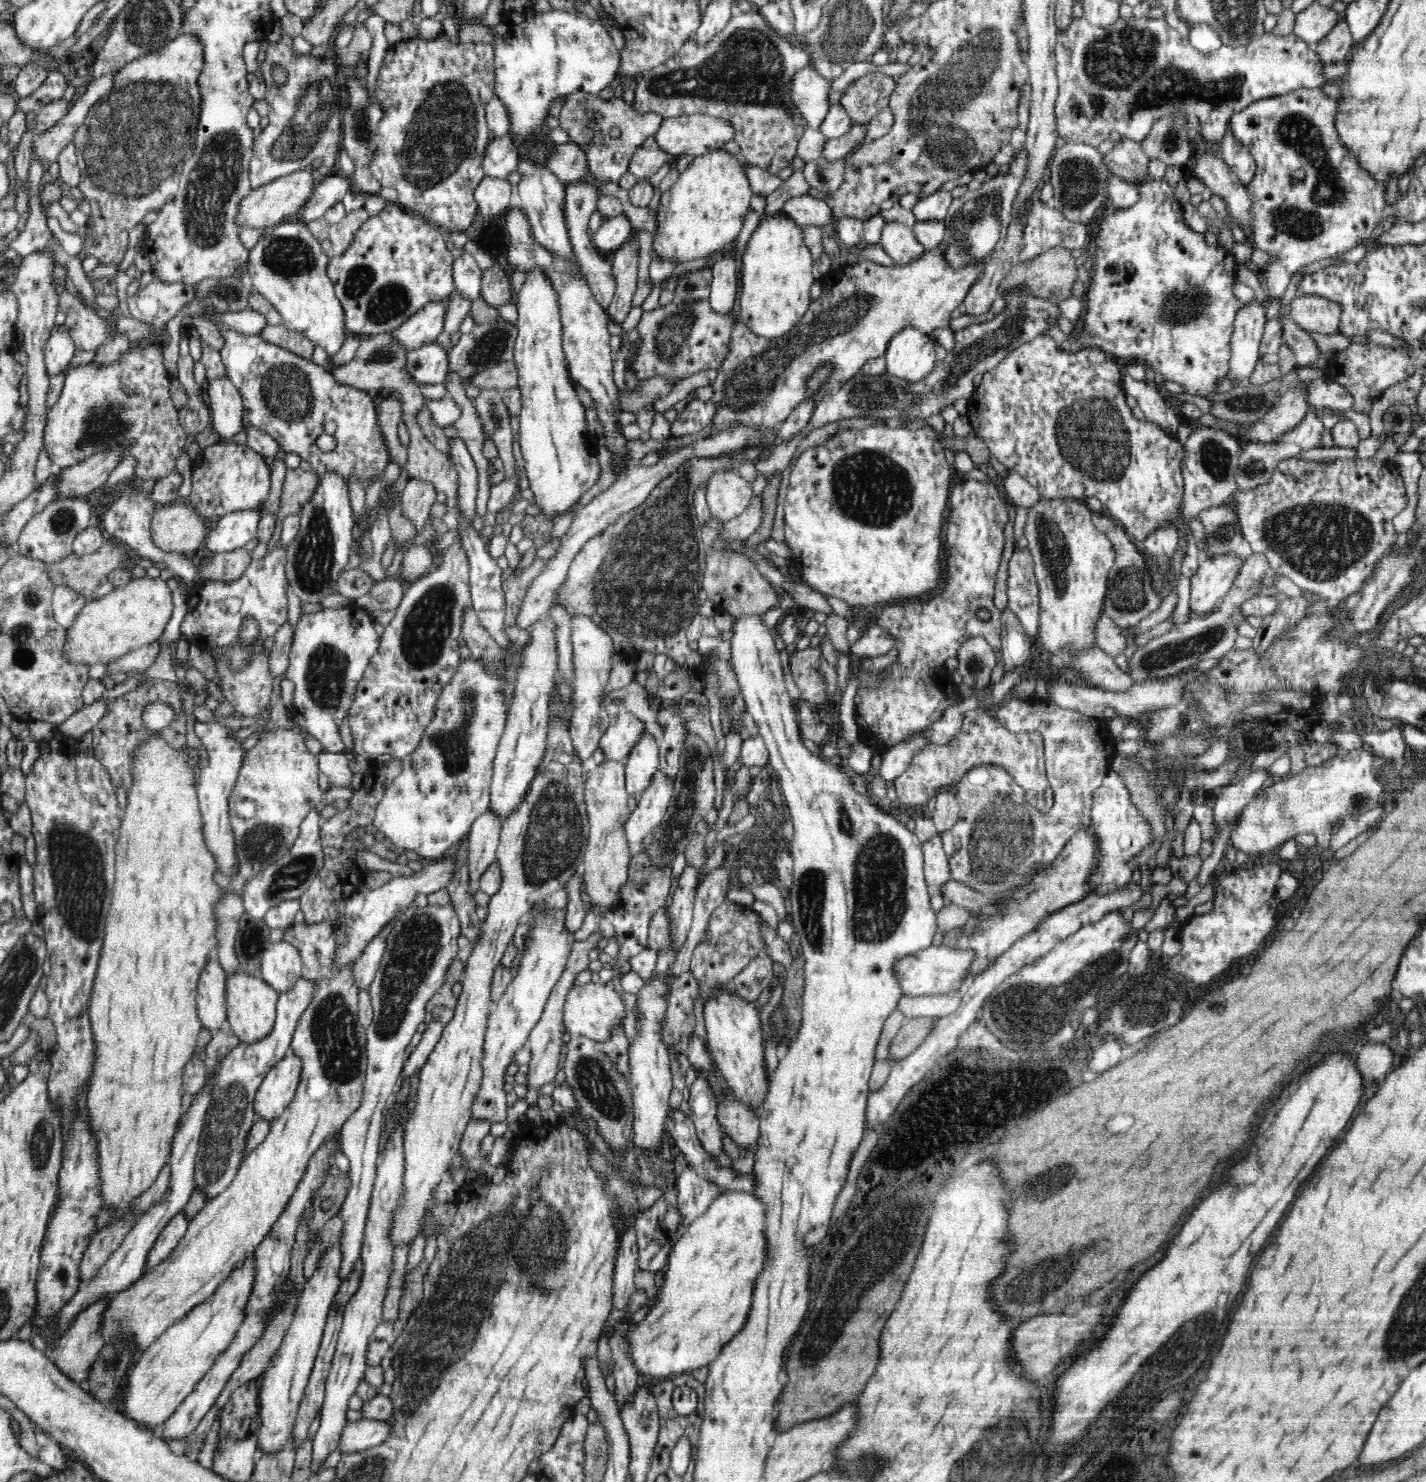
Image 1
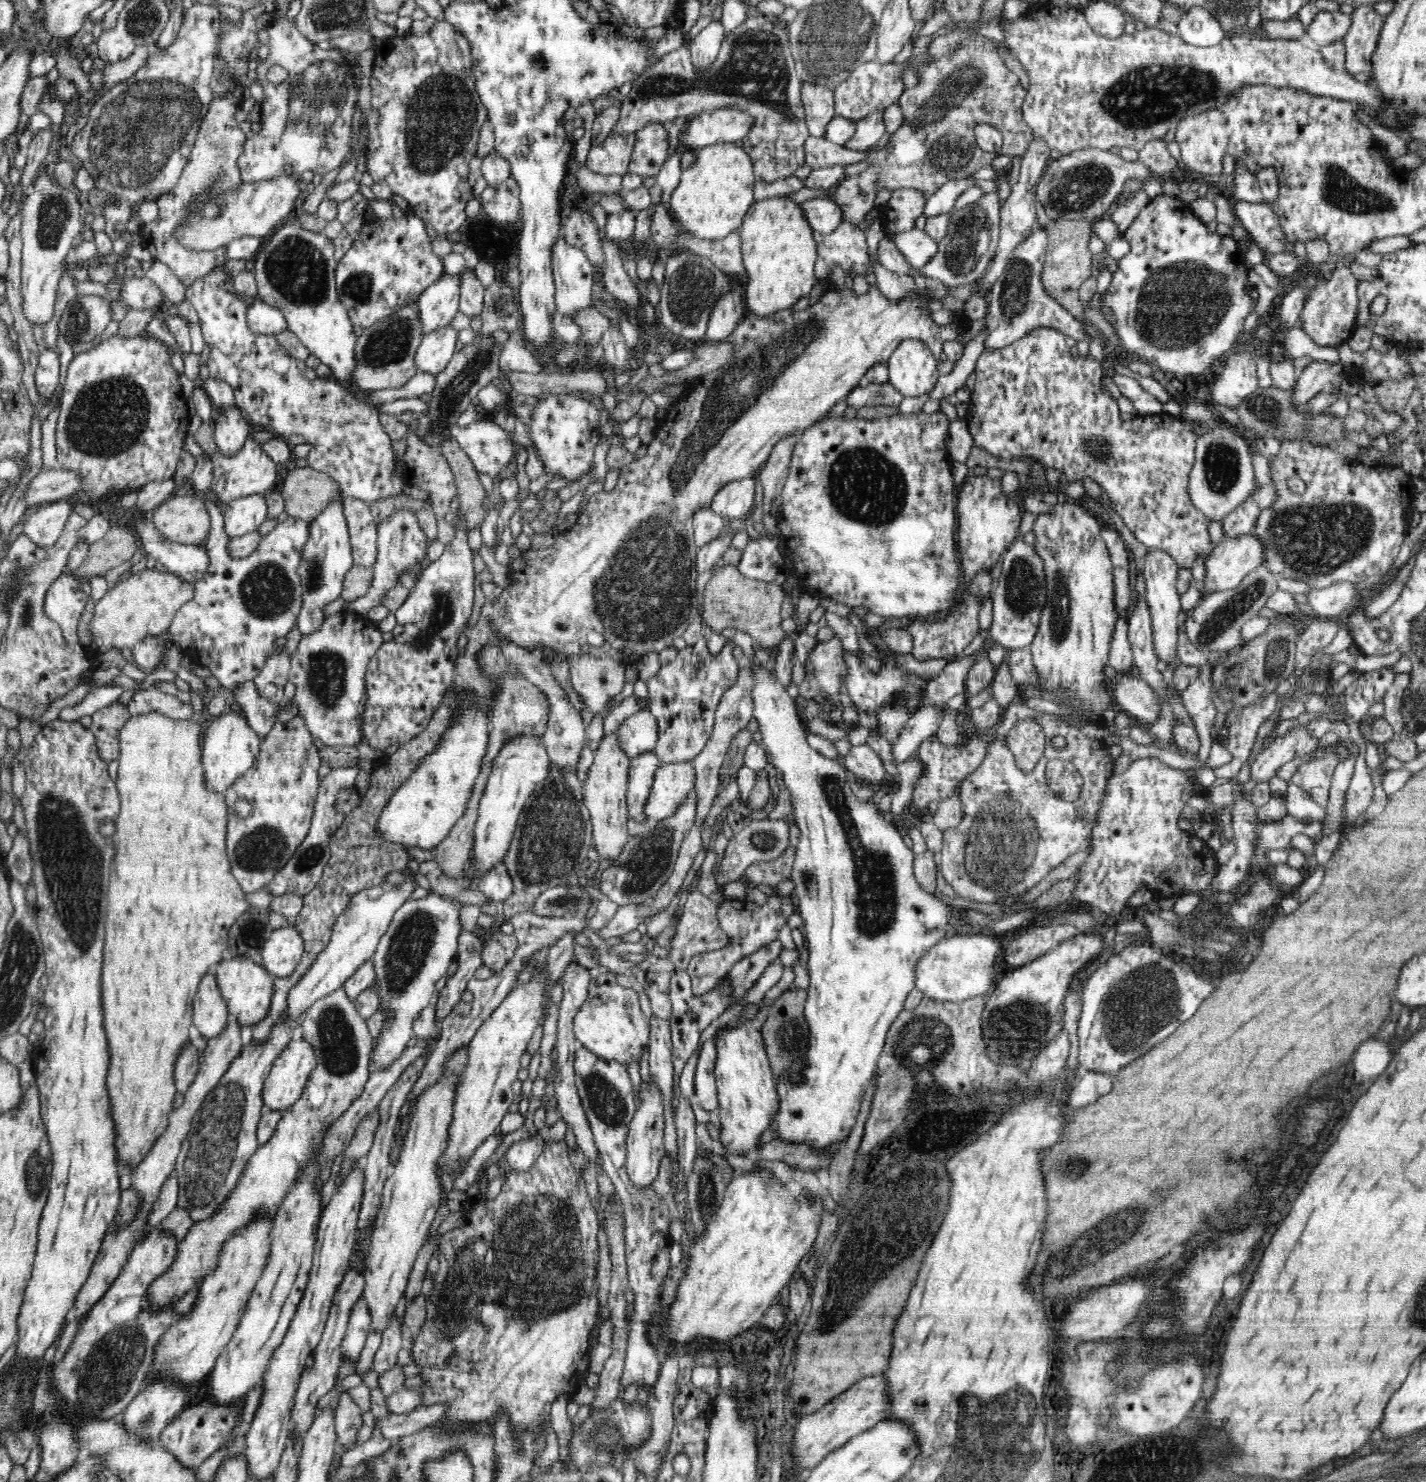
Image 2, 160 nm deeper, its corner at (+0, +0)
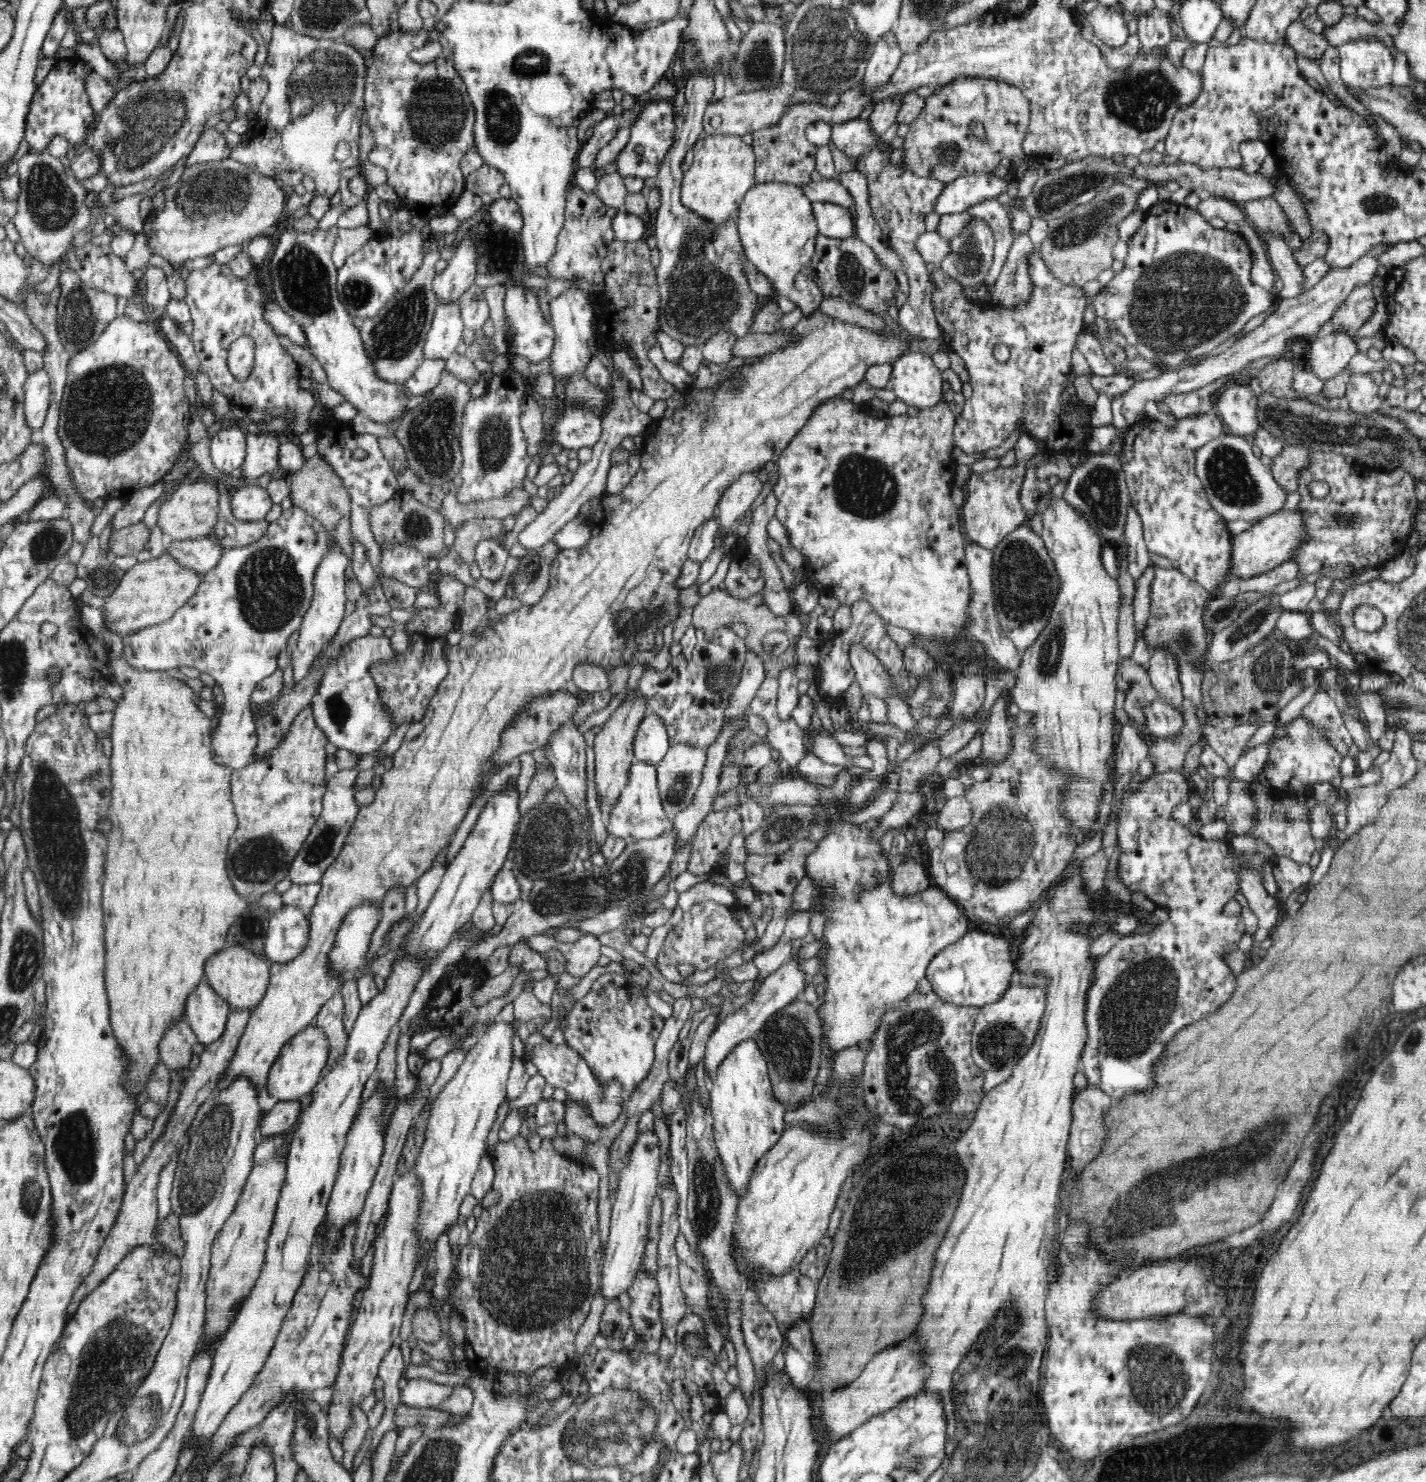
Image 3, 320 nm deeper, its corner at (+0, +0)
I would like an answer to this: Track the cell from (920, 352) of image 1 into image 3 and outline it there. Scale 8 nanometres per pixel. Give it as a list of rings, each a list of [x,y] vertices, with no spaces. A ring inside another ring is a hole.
[[[908,351],[900,355],[891,365],[892,372],[888,388],[891,388],[895,392],[896,398],[905,402],[908,407],[916,406],[920,411],[924,411],[943,400],[942,372],[932,361],[931,354],[922,355],[918,352]]]

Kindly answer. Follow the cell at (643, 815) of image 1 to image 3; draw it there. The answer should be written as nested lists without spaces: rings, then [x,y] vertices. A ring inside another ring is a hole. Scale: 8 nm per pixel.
[[[674,744],[669,746],[667,754],[658,762],[658,789],[670,820],[694,798],[703,778],[706,761],[706,749],[690,744]]]

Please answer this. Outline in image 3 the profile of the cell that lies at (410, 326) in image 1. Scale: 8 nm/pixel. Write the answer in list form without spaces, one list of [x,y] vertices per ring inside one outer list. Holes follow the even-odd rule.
[[[465,237],[456,246],[448,266],[432,280],[432,289],[438,303],[456,303],[476,280],[476,262],[478,260],[476,243]]]

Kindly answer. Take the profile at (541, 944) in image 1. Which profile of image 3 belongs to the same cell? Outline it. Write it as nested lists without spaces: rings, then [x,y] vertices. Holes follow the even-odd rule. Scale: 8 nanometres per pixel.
[[[494,1020],[494,1022],[490,1022],[491,1026],[488,1027],[488,1030],[484,1032],[484,1034],[480,1034],[478,1036],[478,1041],[476,1044],[467,1052],[464,1056],[464,1062],[458,1068],[457,1074],[442,1088],[442,1091],[436,1097],[436,1100],[432,1103],[432,1108],[430,1108],[430,1116],[428,1116],[428,1124],[426,1126],[424,1142],[422,1147],[420,1148],[419,1156],[417,1157],[417,1161],[415,1162],[415,1167],[413,1171],[416,1173],[416,1176],[419,1178],[421,1182],[421,1201],[419,1204],[419,1217],[418,1219],[418,1228],[416,1228],[417,1236],[419,1236],[419,1243],[417,1244],[417,1262],[422,1262],[422,1256],[424,1258],[432,1258],[430,1254],[434,1254],[434,1248],[436,1246],[436,1240],[438,1240],[438,1236],[442,1234],[442,1232],[448,1232],[454,1225],[458,1224],[461,1220],[458,1214],[458,1210],[460,1210],[460,1204],[462,1204],[462,1200],[464,1200],[464,1196],[470,1193],[470,1183],[474,1178],[474,1174],[476,1174],[476,1170],[478,1170],[478,1163],[482,1160],[482,1155],[486,1154],[487,1150],[487,1138],[488,1132],[492,1128],[492,1124],[494,1124],[494,1120],[496,1120],[496,1111],[498,1107],[504,1103],[503,1100],[507,1096],[507,1084],[508,1078],[510,1078],[510,1069],[512,1066],[512,1061],[516,1058],[512,1054],[512,1031],[514,1026],[515,1032],[517,1032],[516,1026],[520,1021],[516,1020],[513,1023],[506,1024],[499,1020]]]

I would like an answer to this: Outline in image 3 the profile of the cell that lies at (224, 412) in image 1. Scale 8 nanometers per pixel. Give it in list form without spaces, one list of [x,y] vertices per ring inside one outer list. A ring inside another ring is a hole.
[[[239,426],[220,429],[211,438],[210,455],[216,469],[226,475],[240,472],[247,454],[246,433]]]

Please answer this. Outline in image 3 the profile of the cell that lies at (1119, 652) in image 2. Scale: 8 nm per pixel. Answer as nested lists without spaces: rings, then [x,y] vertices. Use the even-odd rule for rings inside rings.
[[[1129,658],[1118,662],[1117,672],[1131,682],[1125,694],[1124,710],[1128,713],[1130,720],[1136,721],[1136,724],[1146,726],[1146,715],[1142,710],[1152,700],[1158,698],[1147,670]]]

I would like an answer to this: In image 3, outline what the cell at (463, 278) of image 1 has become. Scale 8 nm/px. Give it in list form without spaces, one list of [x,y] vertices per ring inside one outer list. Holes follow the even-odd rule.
[[[473,283],[456,303],[460,307],[465,327],[475,332],[482,329],[489,317],[489,306],[484,296],[484,289]]]

